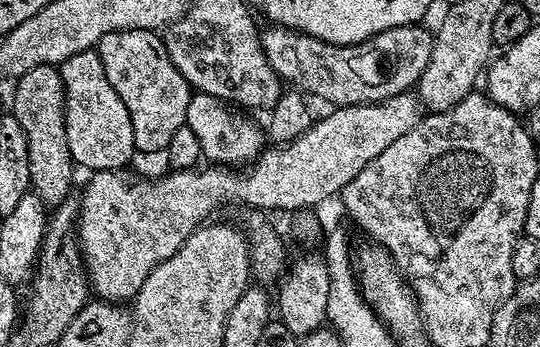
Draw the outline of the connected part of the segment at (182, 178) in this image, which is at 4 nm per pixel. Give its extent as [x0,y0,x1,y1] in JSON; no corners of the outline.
[77,91,425,302]

